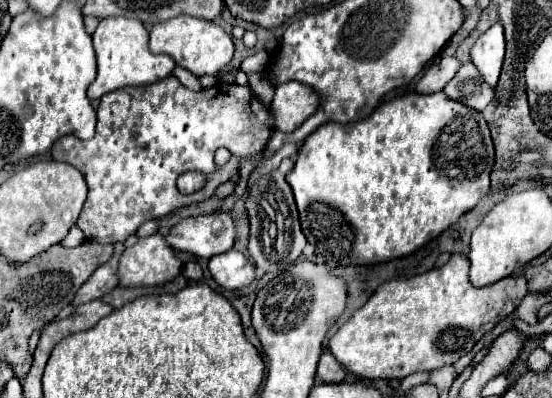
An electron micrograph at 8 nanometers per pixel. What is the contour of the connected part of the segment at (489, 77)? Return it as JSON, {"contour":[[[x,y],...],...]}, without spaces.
{"contour":[[[493,25],[491,29],[487,29],[471,49],[471,63],[479,69],[489,87],[497,85],[503,55],[505,55],[505,37],[501,25]]]}

